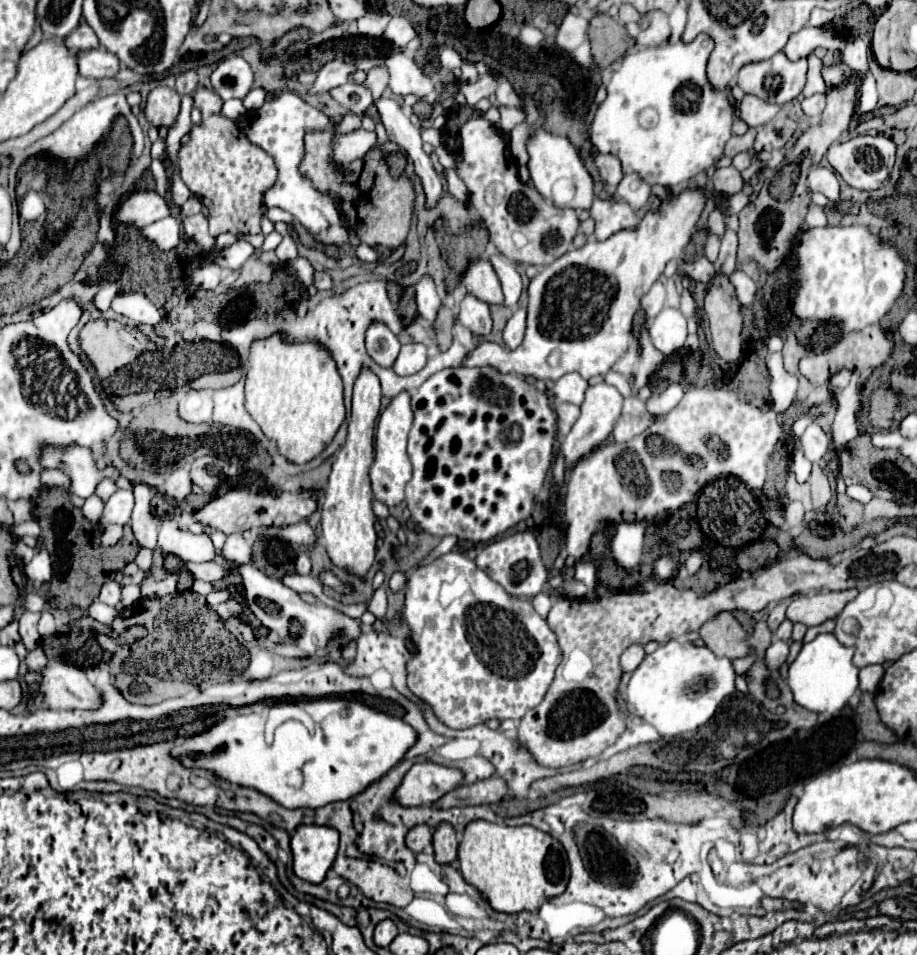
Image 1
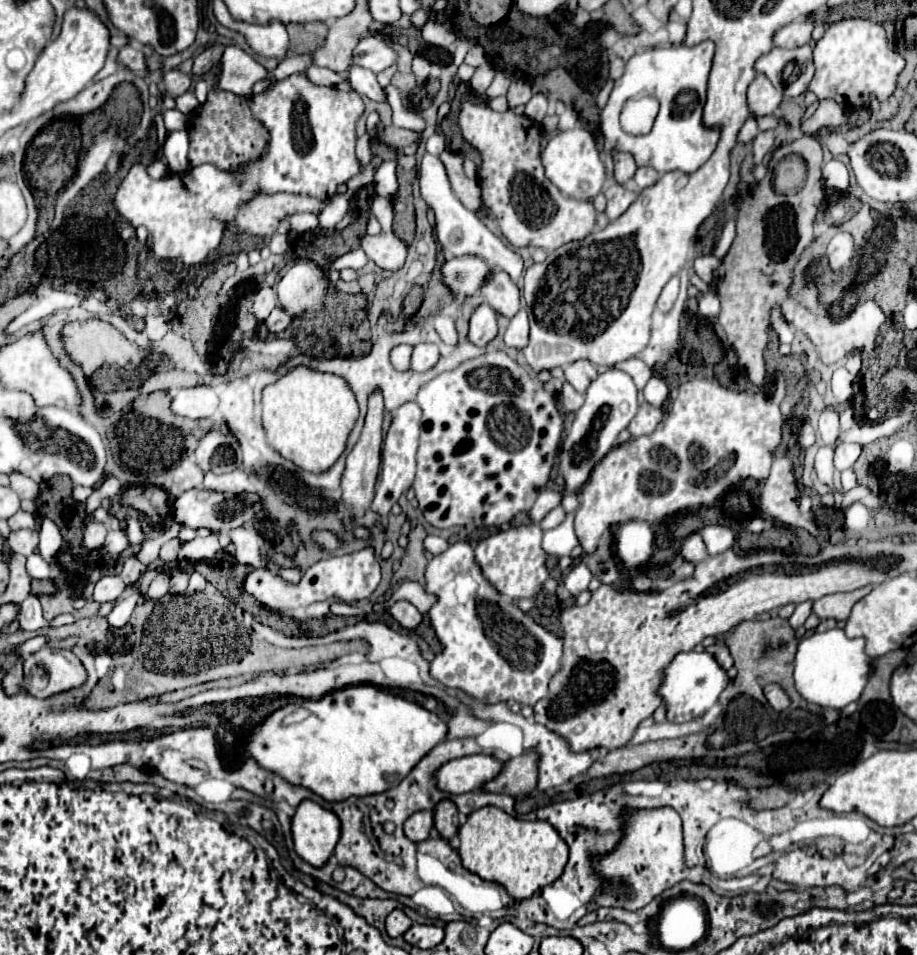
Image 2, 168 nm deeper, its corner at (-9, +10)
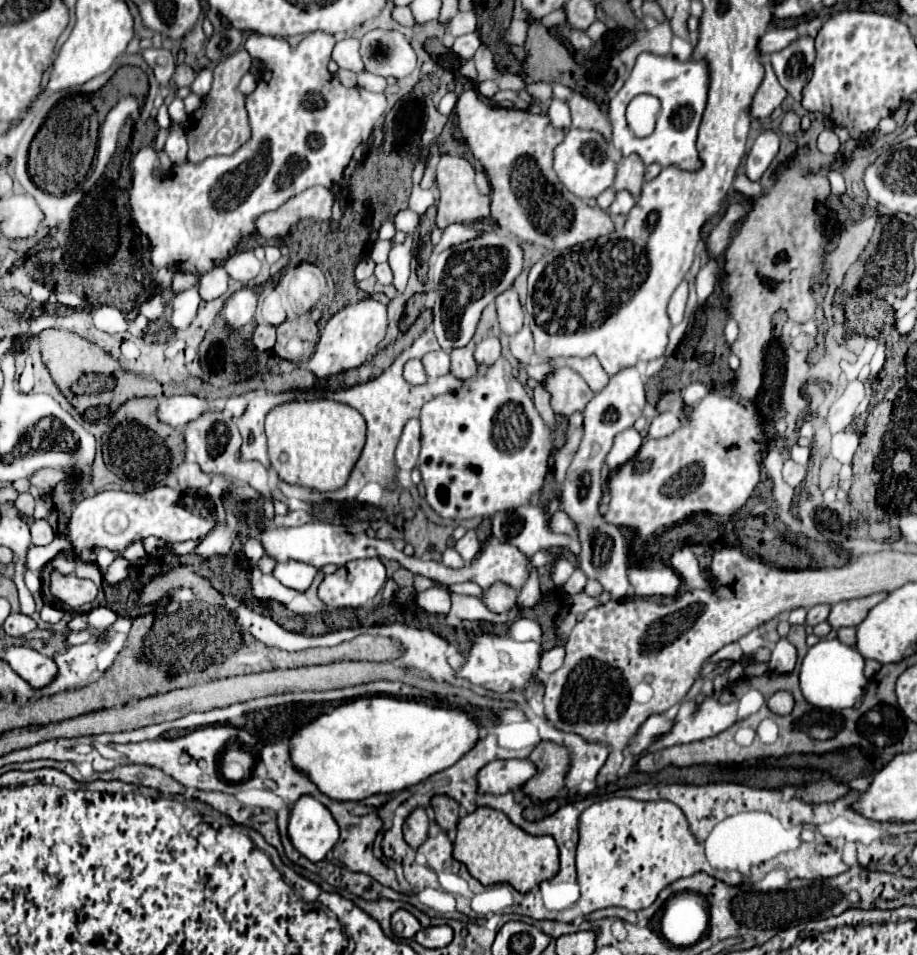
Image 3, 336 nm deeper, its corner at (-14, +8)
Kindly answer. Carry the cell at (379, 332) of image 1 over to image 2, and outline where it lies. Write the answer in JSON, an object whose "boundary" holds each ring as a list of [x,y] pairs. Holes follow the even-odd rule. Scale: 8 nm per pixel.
{"boundary":[[[399,345],[391,351],[391,363],[397,371],[407,371],[409,369],[409,361],[411,361],[411,345]]]}

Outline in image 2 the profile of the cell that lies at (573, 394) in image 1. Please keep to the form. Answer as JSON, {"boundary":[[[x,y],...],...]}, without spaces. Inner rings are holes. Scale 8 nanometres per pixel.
{"boundary":[[[573,361],[565,367],[565,379],[579,391],[579,393],[585,393],[589,383],[597,377],[597,367],[591,363],[591,361]]]}

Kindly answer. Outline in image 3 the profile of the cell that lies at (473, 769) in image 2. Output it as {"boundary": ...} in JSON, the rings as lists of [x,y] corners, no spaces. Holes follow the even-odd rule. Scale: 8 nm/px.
{"boundary":[[[528,759],[490,761],[476,775],[478,793],[508,793],[508,791],[516,791],[534,773],[536,773],[536,767]]]}

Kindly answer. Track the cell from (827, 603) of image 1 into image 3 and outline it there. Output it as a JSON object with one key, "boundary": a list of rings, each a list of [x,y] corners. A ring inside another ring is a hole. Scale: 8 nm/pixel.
{"boundary":[[[874,593],[874,595],[868,595],[868,597],[860,597],[860,599],[840,601],[840,603],[832,605],[830,615],[828,615],[828,623],[834,629],[856,627],[866,617],[866,611],[870,611],[870,607],[880,603],[884,597],[886,597],[886,593]]]}

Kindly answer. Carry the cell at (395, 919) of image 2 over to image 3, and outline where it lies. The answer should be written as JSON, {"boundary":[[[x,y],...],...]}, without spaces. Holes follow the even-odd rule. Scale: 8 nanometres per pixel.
{"boundary":[[[400,909],[392,915],[392,931],[394,931],[396,937],[408,939],[408,937],[414,937],[420,931],[420,923],[412,913]]]}

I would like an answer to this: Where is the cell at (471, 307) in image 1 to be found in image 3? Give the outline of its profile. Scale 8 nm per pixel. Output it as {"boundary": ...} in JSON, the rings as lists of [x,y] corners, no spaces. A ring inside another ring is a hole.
{"boundary":[[[486,337],[486,339],[482,339],[482,341],[476,345],[476,351],[474,351],[476,363],[490,365],[490,363],[494,363],[498,357],[500,357],[500,341],[498,341],[498,337]]]}

